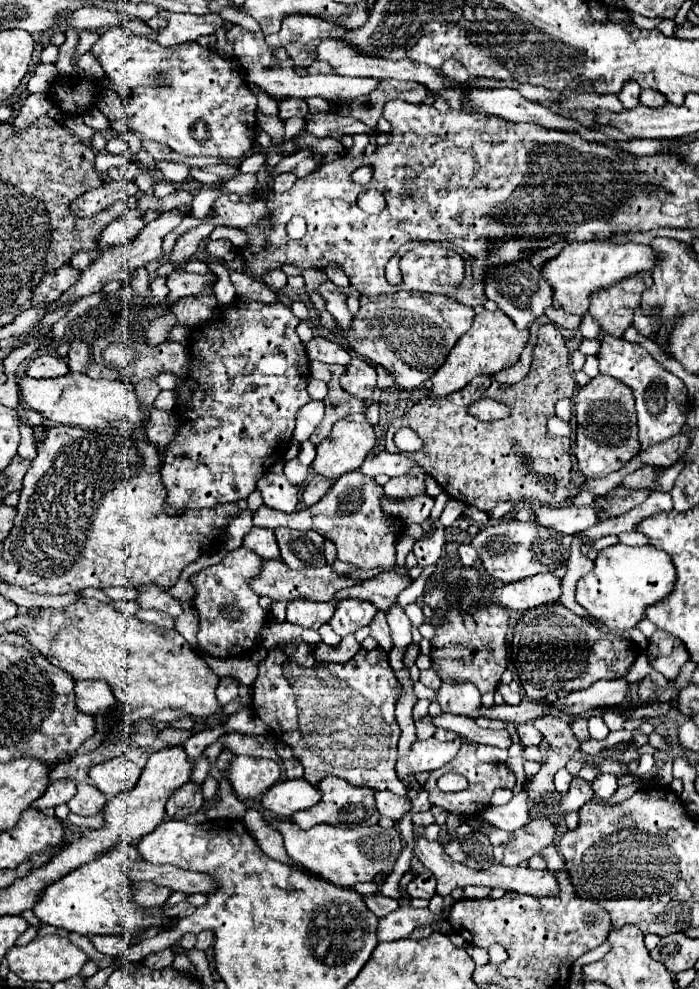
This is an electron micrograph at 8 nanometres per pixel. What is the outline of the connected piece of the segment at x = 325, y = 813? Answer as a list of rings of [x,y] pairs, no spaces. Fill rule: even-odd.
[[[325,776],[325,780],[321,780],[319,784],[323,798],[319,804],[315,804],[309,810],[301,810],[295,812],[293,822],[297,822],[299,828],[309,830],[315,824],[333,824],[333,826],[347,826],[347,828],[355,828],[355,826],[375,826],[379,824],[379,810],[375,808],[375,796],[371,788],[365,786],[353,786],[347,784],[345,780],[337,778],[337,776]]]

